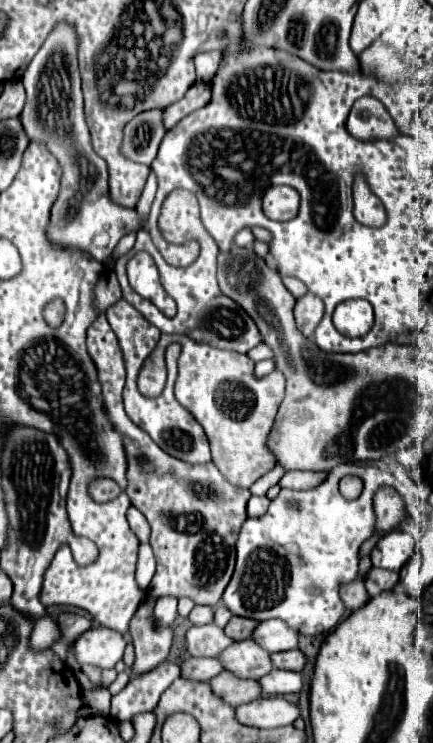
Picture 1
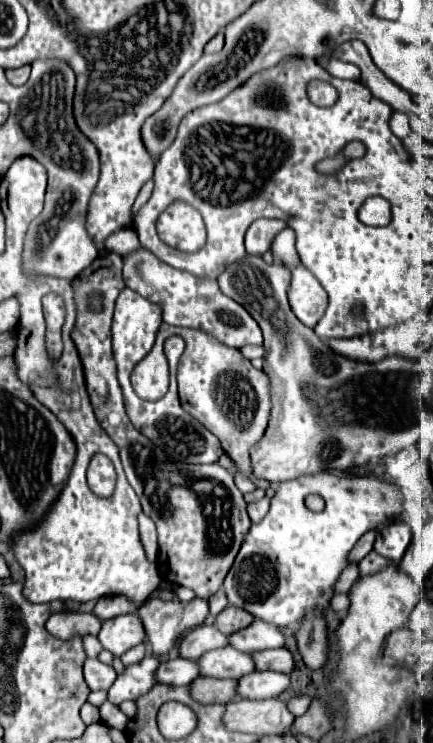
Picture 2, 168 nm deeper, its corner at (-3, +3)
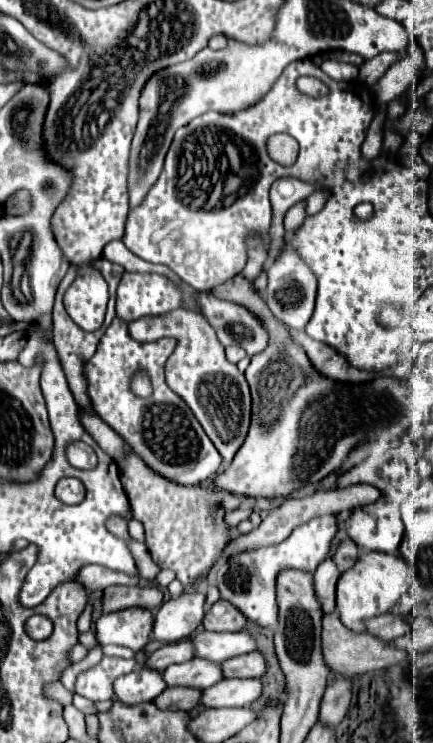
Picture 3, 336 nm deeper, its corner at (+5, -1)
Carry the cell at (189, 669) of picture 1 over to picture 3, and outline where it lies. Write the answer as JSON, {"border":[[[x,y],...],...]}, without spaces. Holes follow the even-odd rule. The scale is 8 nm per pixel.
{"border":[[[135,668],[135,672],[115,680],[113,698],[131,706],[141,702],[151,702],[165,688],[167,686],[163,684],[163,678],[159,672],[151,672],[149,668]]]}

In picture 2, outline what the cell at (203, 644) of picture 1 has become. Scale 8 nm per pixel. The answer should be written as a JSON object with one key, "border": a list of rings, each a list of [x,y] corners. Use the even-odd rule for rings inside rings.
{"border":[[[201,624],[193,630],[187,632],[187,636],[181,640],[179,644],[179,656],[189,658],[189,660],[197,660],[199,656],[203,656],[209,650],[227,646],[227,636],[219,632],[219,628],[215,624]]]}

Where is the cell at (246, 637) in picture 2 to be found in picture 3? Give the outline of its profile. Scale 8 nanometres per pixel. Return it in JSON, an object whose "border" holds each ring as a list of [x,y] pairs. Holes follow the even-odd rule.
{"border":[[[239,630],[239,632],[199,632],[191,638],[195,656],[213,660],[213,662],[223,662],[227,658],[247,654],[255,650],[255,640],[249,636],[249,632]]]}

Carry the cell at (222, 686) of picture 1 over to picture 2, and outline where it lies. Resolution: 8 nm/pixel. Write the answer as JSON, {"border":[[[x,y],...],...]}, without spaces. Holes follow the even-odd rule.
{"border":[[[199,676],[191,682],[191,696],[201,704],[229,704],[237,698],[237,680]]]}

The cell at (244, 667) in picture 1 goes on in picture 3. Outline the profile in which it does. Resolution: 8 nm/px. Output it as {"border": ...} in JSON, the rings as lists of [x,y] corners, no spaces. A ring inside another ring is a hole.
{"border":[[[193,658],[183,664],[171,664],[163,672],[163,680],[167,686],[185,686],[185,688],[209,688],[219,682],[223,674],[219,672],[219,664],[209,660]]]}

